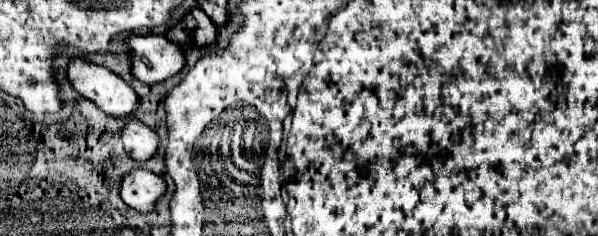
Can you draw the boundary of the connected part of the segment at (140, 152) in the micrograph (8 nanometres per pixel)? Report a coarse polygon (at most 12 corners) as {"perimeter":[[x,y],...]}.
{"perimeter":[[140,120],[126,122],[120,136],[136,160],[150,158],[158,134]]}

